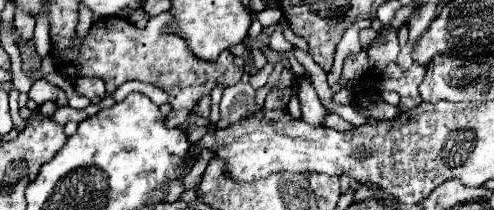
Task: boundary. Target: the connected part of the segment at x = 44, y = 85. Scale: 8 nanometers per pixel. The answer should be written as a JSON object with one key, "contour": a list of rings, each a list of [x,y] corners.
{"contour":[[[40,78],[40,80],[36,80],[36,82],[32,84],[32,88],[30,88],[30,92],[28,92],[28,98],[34,100],[38,106],[42,106],[42,104],[48,102],[48,100],[56,102],[58,106],[66,106],[66,96],[64,96],[64,92],[62,92],[58,86],[50,84],[46,78]]]}

